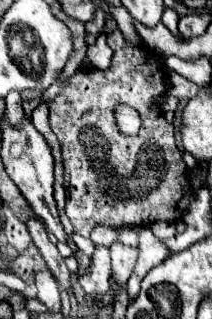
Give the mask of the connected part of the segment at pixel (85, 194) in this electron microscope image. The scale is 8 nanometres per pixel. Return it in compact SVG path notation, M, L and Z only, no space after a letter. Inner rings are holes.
M121 31L111 33L107 43L115 51L111 67L105 71L97 67L79 67L75 75L65 81L61 93L49 103L49 121L59 139L65 167L65 215L73 223L75 233L83 237L89 237L95 225L119 229L145 227L155 221L179 221L193 199L193 189L187 181L187 165L183 163L181 151L175 145L175 127L167 123L159 111L159 101L167 91L167 77L161 57L155 55L155 51L151 51L145 43L127 43ZM119 103L137 109L141 117L141 129L137 137L127 137L119 131L115 123L115 107Z

